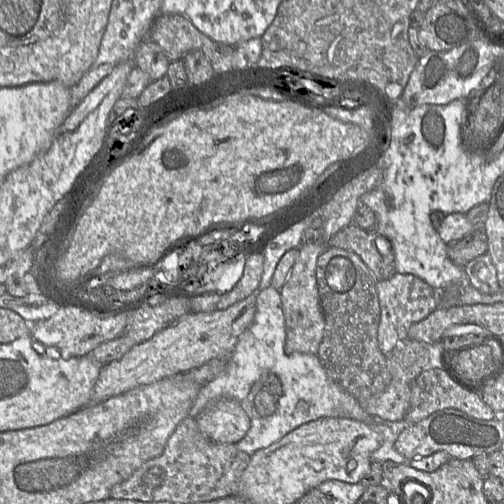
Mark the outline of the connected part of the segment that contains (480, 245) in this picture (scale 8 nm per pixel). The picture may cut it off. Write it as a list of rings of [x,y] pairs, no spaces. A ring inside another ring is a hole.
[[[484,226],[474,228],[467,236],[446,245],[450,260],[459,267],[465,267],[471,260],[487,252],[487,235]]]

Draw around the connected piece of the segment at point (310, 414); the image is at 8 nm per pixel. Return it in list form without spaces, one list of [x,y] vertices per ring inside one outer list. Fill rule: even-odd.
[[[272,286],[257,291],[253,322],[242,333],[234,351],[229,355],[229,363],[225,372],[201,388],[188,417],[195,418],[210,403],[219,399],[228,398],[241,402],[250,419],[250,428],[244,438],[236,443],[236,447],[250,456],[260,449],[268,448],[301,425],[320,418],[354,419],[367,424],[380,437],[379,448],[371,454],[372,462],[393,461],[397,465],[407,463],[407,460],[395,448],[398,439],[397,425],[378,420],[364,411],[357,399],[327,375],[317,354],[286,354],[285,342],[285,318],[280,291]],[[264,372],[277,375],[283,385],[283,393],[277,400],[275,413],[266,417],[259,415],[254,403],[246,400],[251,387],[260,380]]]

